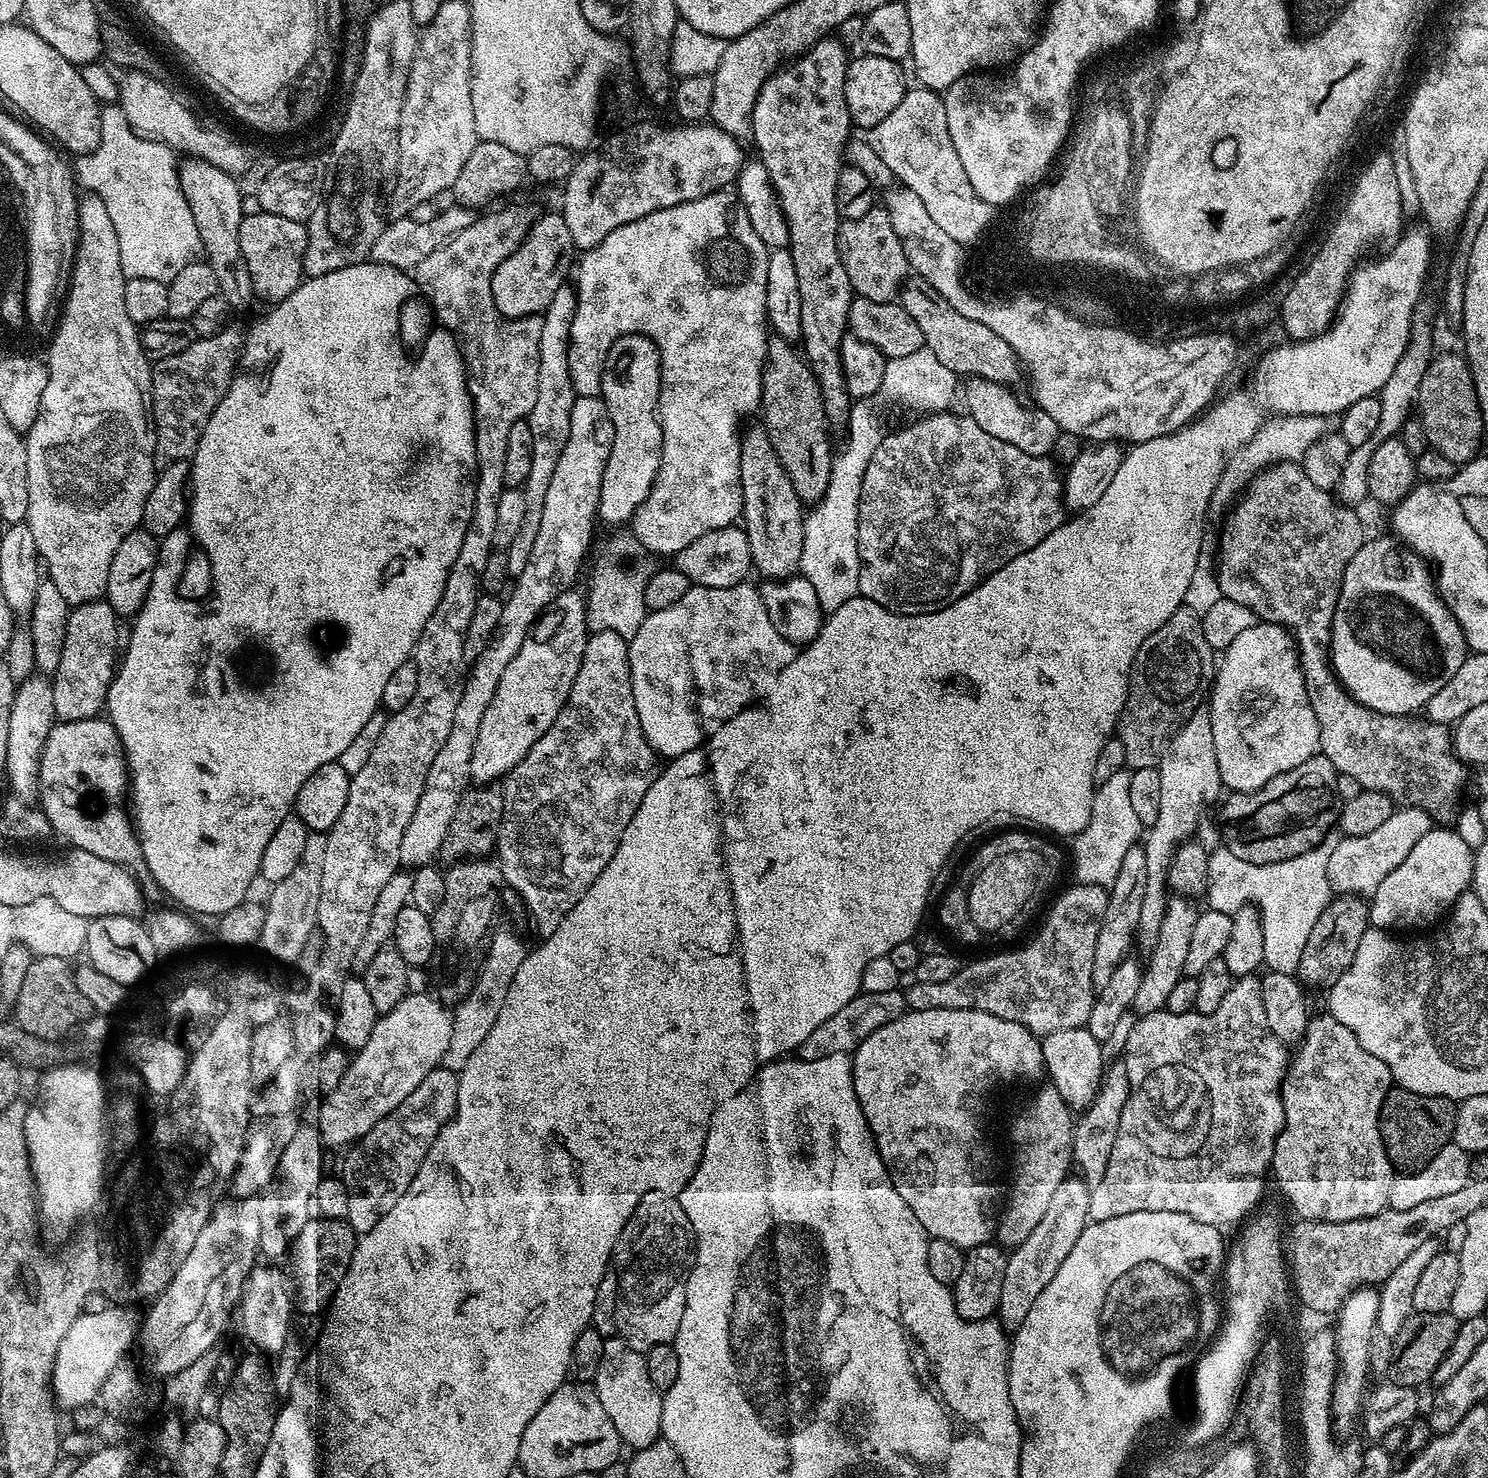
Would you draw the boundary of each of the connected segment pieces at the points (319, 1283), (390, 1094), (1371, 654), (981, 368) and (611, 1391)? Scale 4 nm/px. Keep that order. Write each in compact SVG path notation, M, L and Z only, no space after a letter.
M310 1218L298 1234L290 1249L292 1256L292 1280L296 1283L294 1300L304 1312L327 1309L336 1288L342 1282L350 1266L350 1258L356 1249L357 1233L340 1218Z
M415 992L404 996L390 1011L377 1015L366 1046L347 1061L341 1080L330 1088L329 1096L321 1102L314 1124L329 1149L339 1144L351 1146L370 1134L386 1114L404 1103L430 1073L441 1067L450 1041L452 1012L435 995Z
M1376 540L1373 544L1371 541L1370 547L1367 549L1363 559L1353 563L1348 575L1344 577L1342 599L1338 604L1338 632L1339 628L1341 634L1344 636L1348 636L1352 632L1352 641L1349 644L1342 645L1341 648L1333 650L1330 668L1336 679L1344 685L1350 695L1362 706L1366 706L1370 710L1381 712L1387 716L1408 718L1411 717L1411 712L1416 712L1419 708L1421 711L1421 709L1427 706L1430 698L1434 698L1434 694L1438 694L1438 690L1442 690L1442 686L1446 686L1446 682L1450 682L1450 678L1454 678L1454 674L1458 674L1458 666L1462 666L1464 657L1469 655L1470 649L1464 637L1464 632L1460 629L1460 623L1456 620L1456 615L1452 613L1451 607L1446 603L1445 597L1440 595L1437 585L1434 583L1433 573L1432 576L1428 573L1429 565L1421 557L1415 554L1409 554L1407 551L1404 552L1399 552L1388 540Z
M937 303L929 306L928 316L932 320L945 320L945 324L936 332L934 347L938 353L946 357L948 364L955 372L964 378L994 380L1006 385L1011 385L1012 380L1019 378L1022 368L1009 342L998 334L994 334L994 331L982 322L963 317L962 314L943 303Z
M619 1338L609 1339L604 1345L604 1356L596 1371L595 1383L598 1385L602 1406L606 1406L606 1414L612 1416L621 1441L628 1442L632 1436L633 1449L645 1448L661 1435L660 1419L664 1401L654 1382L650 1382L650 1374L641 1353L629 1348Z

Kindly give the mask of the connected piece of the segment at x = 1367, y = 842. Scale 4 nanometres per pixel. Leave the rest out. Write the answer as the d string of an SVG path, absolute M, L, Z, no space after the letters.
M1397 807L1378 826L1378 830L1361 836L1344 836L1337 839L1334 854L1330 854L1328 881L1337 893L1345 896L1363 897L1376 891L1382 880L1402 862L1406 862L1406 854L1414 850L1414 842L1422 838L1434 826L1434 820L1423 808Z

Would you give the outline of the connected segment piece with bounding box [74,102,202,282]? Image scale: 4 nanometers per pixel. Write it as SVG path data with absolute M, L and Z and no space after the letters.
M112 102L107 105L106 115L100 122L100 145L92 152L77 155L75 160L74 176L79 187L82 186L91 195L102 198L107 213L110 214L110 222L114 222L121 250L121 268L128 280L154 278L165 282L172 281L184 266L201 255L200 231L192 207L188 205L177 153L165 144L138 135L128 124L119 103Z

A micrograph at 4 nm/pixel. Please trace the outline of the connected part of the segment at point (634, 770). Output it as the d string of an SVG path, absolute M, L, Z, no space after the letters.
M592 632L586 642L586 654L582 654L582 666L578 670L578 678L574 678L574 686L568 695L567 704L562 706L558 718L550 726L550 730L546 730L546 734L542 734L542 738L538 738L538 742L534 742L534 746L530 746L526 758L522 758L522 762L518 762L518 766L512 768L502 784L504 809L496 833L494 852L495 855L500 855L498 865L503 876L503 883L508 888L512 887L524 899L524 904L528 907L528 912L532 915L532 920L536 923L541 937L554 934L554 930L558 930L558 926L564 921L564 916L581 900L586 894L586 890L590 890L590 886L598 878L598 874L602 874L602 870L606 870L610 858L614 858L614 850L619 846L626 826L630 826L630 818L634 818L642 798L646 798L646 790L650 790L650 786L662 771L661 765L658 766L656 763L658 763L658 757L650 746L646 734L642 732L642 726L638 720L638 710L634 706L628 640L619 636L617 632Z

